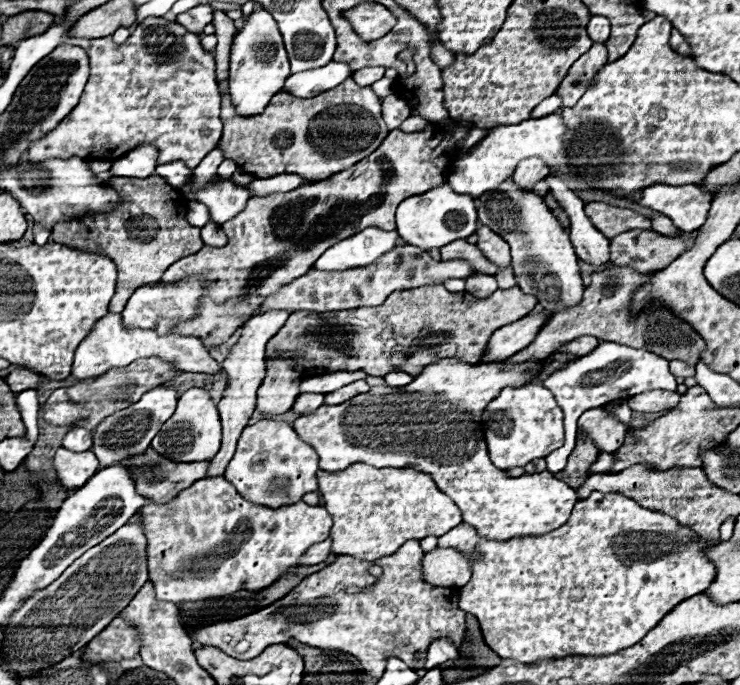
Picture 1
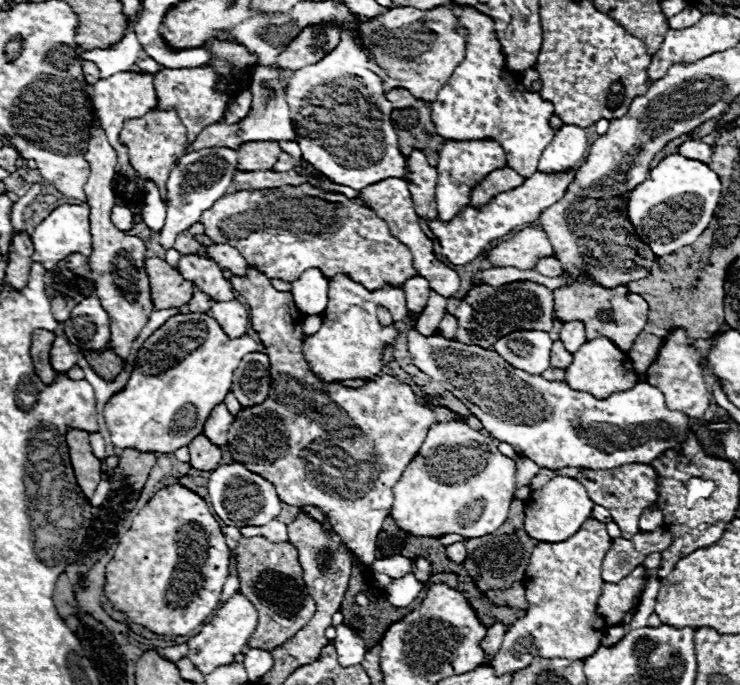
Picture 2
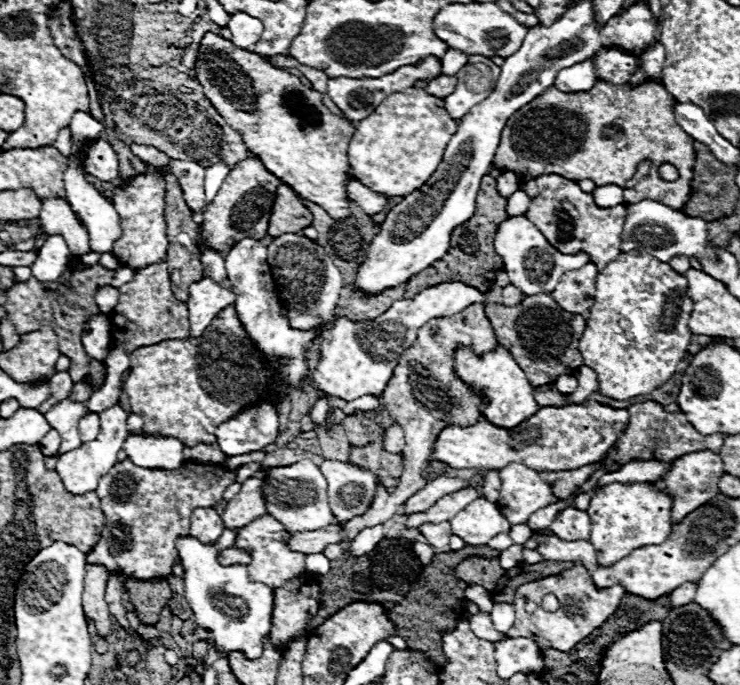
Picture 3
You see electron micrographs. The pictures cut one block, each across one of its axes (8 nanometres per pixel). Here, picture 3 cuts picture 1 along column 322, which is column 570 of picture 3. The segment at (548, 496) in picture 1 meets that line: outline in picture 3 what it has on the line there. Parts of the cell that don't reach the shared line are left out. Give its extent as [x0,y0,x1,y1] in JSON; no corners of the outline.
[434,400,628,474]

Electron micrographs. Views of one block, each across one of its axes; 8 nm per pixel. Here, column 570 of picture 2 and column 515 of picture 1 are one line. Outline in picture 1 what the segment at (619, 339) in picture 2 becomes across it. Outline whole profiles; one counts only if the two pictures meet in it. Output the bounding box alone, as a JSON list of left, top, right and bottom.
[266,284,538,376]

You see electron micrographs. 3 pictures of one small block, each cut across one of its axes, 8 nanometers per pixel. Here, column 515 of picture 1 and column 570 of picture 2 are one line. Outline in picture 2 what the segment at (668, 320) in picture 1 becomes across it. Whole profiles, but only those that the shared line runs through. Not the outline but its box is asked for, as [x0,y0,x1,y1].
[550,340,572,370]

